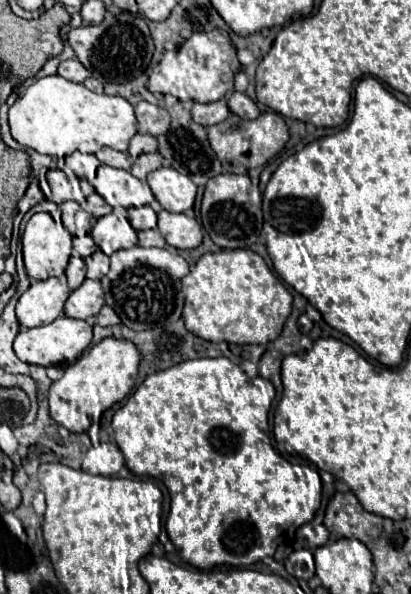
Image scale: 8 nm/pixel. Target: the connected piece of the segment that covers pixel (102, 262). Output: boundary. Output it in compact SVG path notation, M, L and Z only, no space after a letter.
M100 249L96 253L92 253L90 257L86 257L84 261L86 261L86 267L88 267L88 279L102 279L108 273L110 259Z

